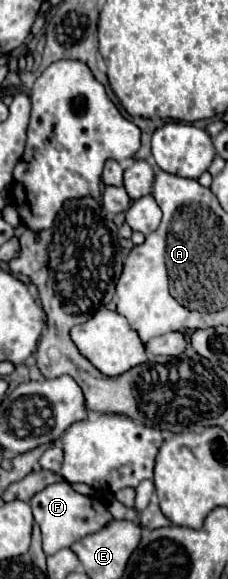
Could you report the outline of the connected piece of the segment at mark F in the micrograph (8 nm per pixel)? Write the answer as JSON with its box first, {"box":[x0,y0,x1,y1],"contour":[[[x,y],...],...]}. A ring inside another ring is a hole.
{"box":[30,481,114,555],"contour":[[[66,481],[48,485],[40,493],[36,493],[30,499],[30,507],[34,511],[34,521],[42,529],[44,553],[46,555],[52,555],[52,553],[56,553],[56,551],[60,551],[64,547],[70,547],[72,543],[80,541],[82,537],[100,531],[102,527],[106,527],[114,519],[112,513],[108,511],[108,507],[104,505],[104,501],[76,493]]]}

